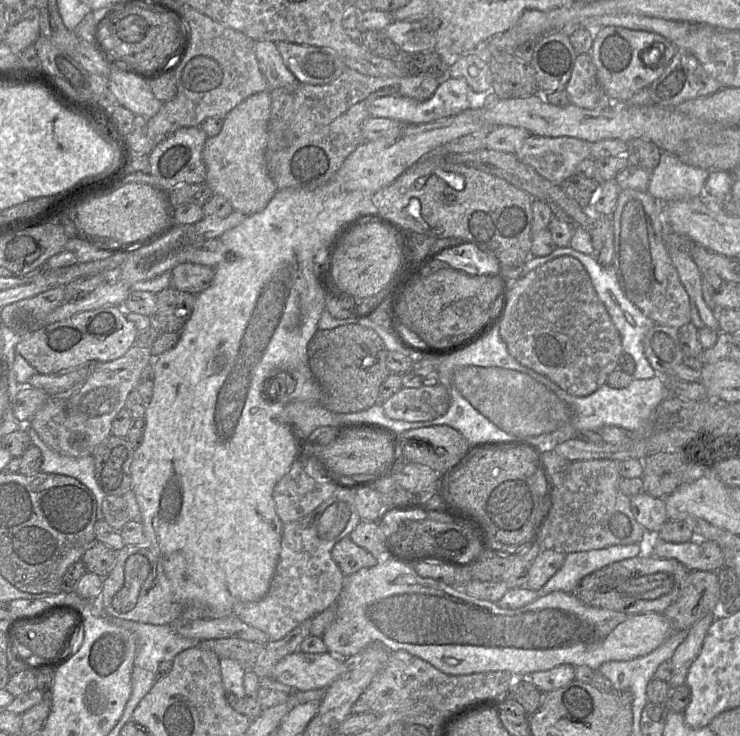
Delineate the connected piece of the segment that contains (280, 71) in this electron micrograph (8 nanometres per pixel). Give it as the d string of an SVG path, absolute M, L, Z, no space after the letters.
M255 41L254 52L269 90L296 88L300 84L293 73L285 66L275 42Z

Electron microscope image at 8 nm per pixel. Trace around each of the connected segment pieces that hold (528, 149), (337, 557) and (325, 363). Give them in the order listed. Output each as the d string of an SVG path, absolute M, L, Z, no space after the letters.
M531 135L515 156L544 179L561 186L582 161L590 158L590 144L573 137Z
M349 536L337 542L331 554L345 576L349 576L361 568L374 567L381 560L364 548L356 545Z
M359 324L318 330L308 343L308 365L322 389L322 405L334 413L354 413L378 402L380 386L392 374L386 366L388 350L372 330Z

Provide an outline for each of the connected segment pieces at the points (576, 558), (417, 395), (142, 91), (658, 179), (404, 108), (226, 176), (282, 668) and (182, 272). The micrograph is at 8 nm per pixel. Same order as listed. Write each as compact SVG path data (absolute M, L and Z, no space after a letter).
M639 543L568 553L562 567L537 592L539 596L554 591L573 593L585 576L612 563L636 557L640 553Z
M441 384L402 387L381 405L385 415L393 420L422 422L444 415L450 406L450 396Z
M114 69L107 78L119 105L147 120L158 113L162 102L153 95L149 82L133 74Z
M662 152L647 191L662 203L699 198L709 174L705 169L687 165L676 156Z
M449 78L443 81L435 93L425 101L417 101L400 95L387 95L374 99L369 108L369 116L397 120L404 125L430 123L441 118L457 115L470 107L481 107L476 103L478 94L473 94L464 78Z
M270 91L249 96L223 118L221 131L216 136L207 138L202 151L207 171L206 184L213 194L222 195L229 200L233 211L244 215L264 210L278 191L265 160L270 107Z
M293 652L279 661L271 677L297 691L326 689L345 672L345 658L330 652Z
M182 263L171 271L170 287L197 295L211 286L215 270L213 267Z

